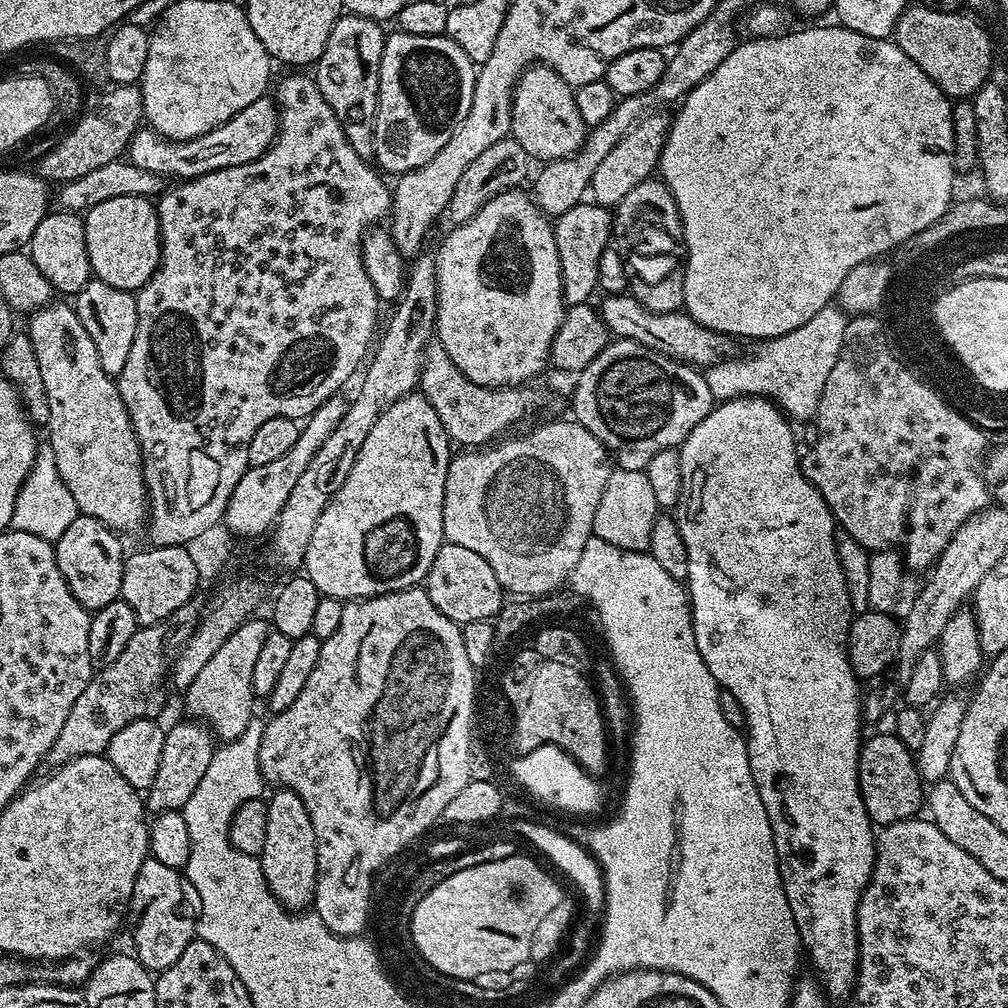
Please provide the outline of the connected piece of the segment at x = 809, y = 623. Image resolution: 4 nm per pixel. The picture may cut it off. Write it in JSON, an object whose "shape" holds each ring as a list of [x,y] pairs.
{"shape":[[[740,396],[737,400],[726,400],[717,403],[710,414],[706,414],[706,418],[702,418],[702,422],[698,422],[698,426],[694,426],[694,430],[690,430],[690,434],[684,439],[684,443],[680,445],[679,451],[681,456],[681,496],[677,500],[674,507],[674,519],[677,524],[678,532],[682,536],[682,542],[688,547],[689,554],[689,572],[686,579],[686,591],[688,599],[692,602],[692,625],[694,626],[694,642],[698,654],[702,654],[702,662],[706,662],[706,670],[710,670],[710,674],[714,674],[717,684],[720,685],[723,691],[734,694],[734,698],[738,698],[738,703],[742,705],[744,711],[744,722],[746,725],[746,739],[748,742],[748,761],[750,762],[750,770],[754,774],[754,782],[758,786],[758,794],[762,798],[762,806],[766,806],[766,814],[770,818],[770,826],[774,834],[774,842],[776,843],[776,853],[778,854],[778,862],[780,863],[780,877],[784,883],[784,893],[790,902],[790,910],[794,914],[794,922],[800,931],[800,943],[803,951],[812,959],[812,968],[817,972],[818,983],[825,993],[833,1001],[851,997],[856,983],[856,964],[860,960],[860,951],[858,950],[858,922],[856,921],[856,911],[860,905],[862,894],[866,890],[866,886],[872,877],[872,867],[876,861],[876,842],[874,839],[874,825],[868,812],[864,809],[862,802],[862,794],[860,793],[860,783],[858,782],[858,758],[860,757],[860,746],[862,743],[862,735],[860,736],[860,724],[862,725],[862,687],[861,681],[854,674],[852,664],[848,660],[848,626],[854,619],[854,613],[850,606],[850,594],[846,586],[846,578],[844,571],[840,565],[840,555],[836,549],[838,543],[838,525],[833,517],[832,511],[828,508],[828,503],[822,498],[822,494],[814,485],[809,482],[804,476],[802,467],[801,453],[796,453],[796,436],[792,433],[793,425],[790,423],[789,417],[785,416],[779,408],[776,407],[773,401],[763,396]]]}

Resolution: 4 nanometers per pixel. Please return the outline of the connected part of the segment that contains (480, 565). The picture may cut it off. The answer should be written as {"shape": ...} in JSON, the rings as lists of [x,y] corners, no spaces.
{"shape":[[[443,543],[434,554],[434,562],[428,571],[426,591],[430,602],[446,614],[446,618],[461,626],[470,622],[492,620],[506,603],[506,593],[500,587],[498,578],[494,578],[494,570],[490,570],[490,562],[474,554],[467,546]]]}

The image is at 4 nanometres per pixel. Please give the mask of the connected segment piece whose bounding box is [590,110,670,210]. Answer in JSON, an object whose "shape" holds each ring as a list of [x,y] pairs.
{"shape":[[[649,111],[648,115],[624,135],[622,142],[618,142],[618,146],[614,146],[610,154],[606,154],[606,159],[598,165],[598,170],[594,170],[590,196],[595,203],[602,204],[609,210],[615,209],[622,202],[622,198],[626,198],[626,194],[630,194],[630,190],[638,186],[638,182],[649,179],[659,169],[660,155],[668,137],[670,123],[669,117],[664,117],[660,112],[663,111]]]}

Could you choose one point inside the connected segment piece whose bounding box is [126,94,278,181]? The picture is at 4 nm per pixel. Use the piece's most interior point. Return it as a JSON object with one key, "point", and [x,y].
{"point":[244,138]}

